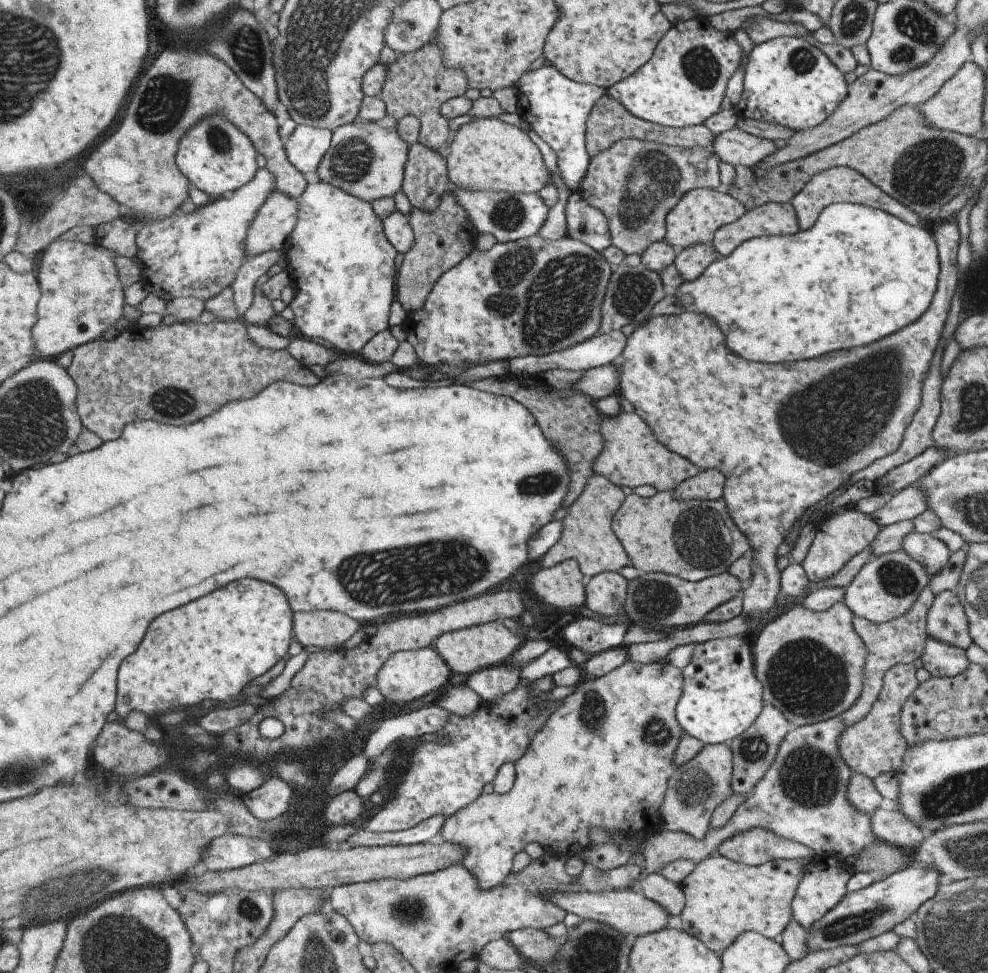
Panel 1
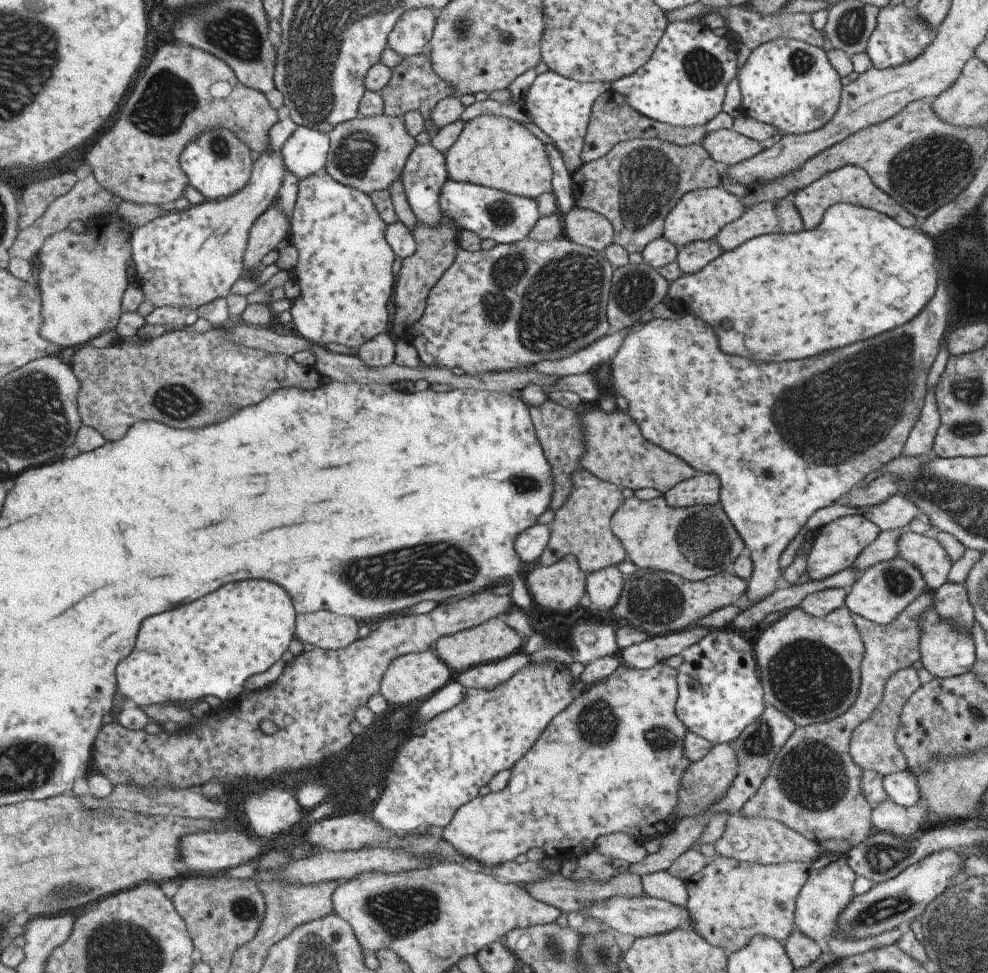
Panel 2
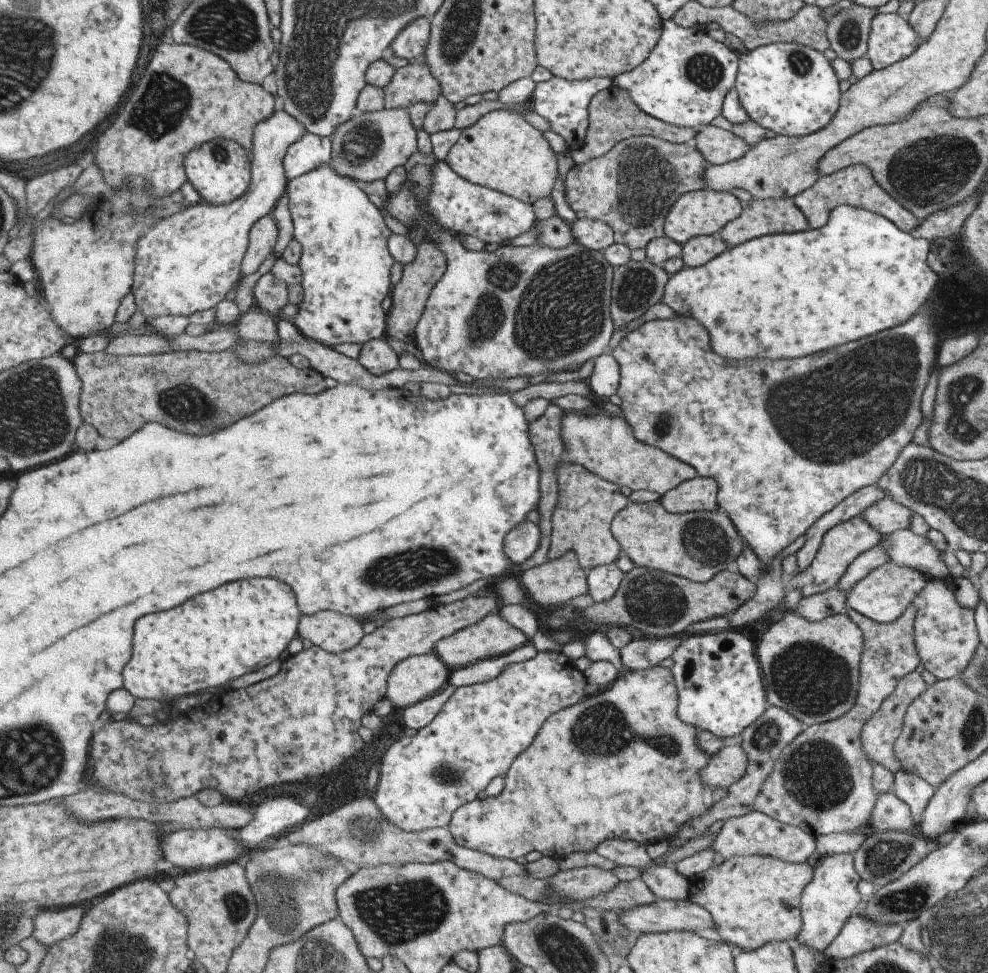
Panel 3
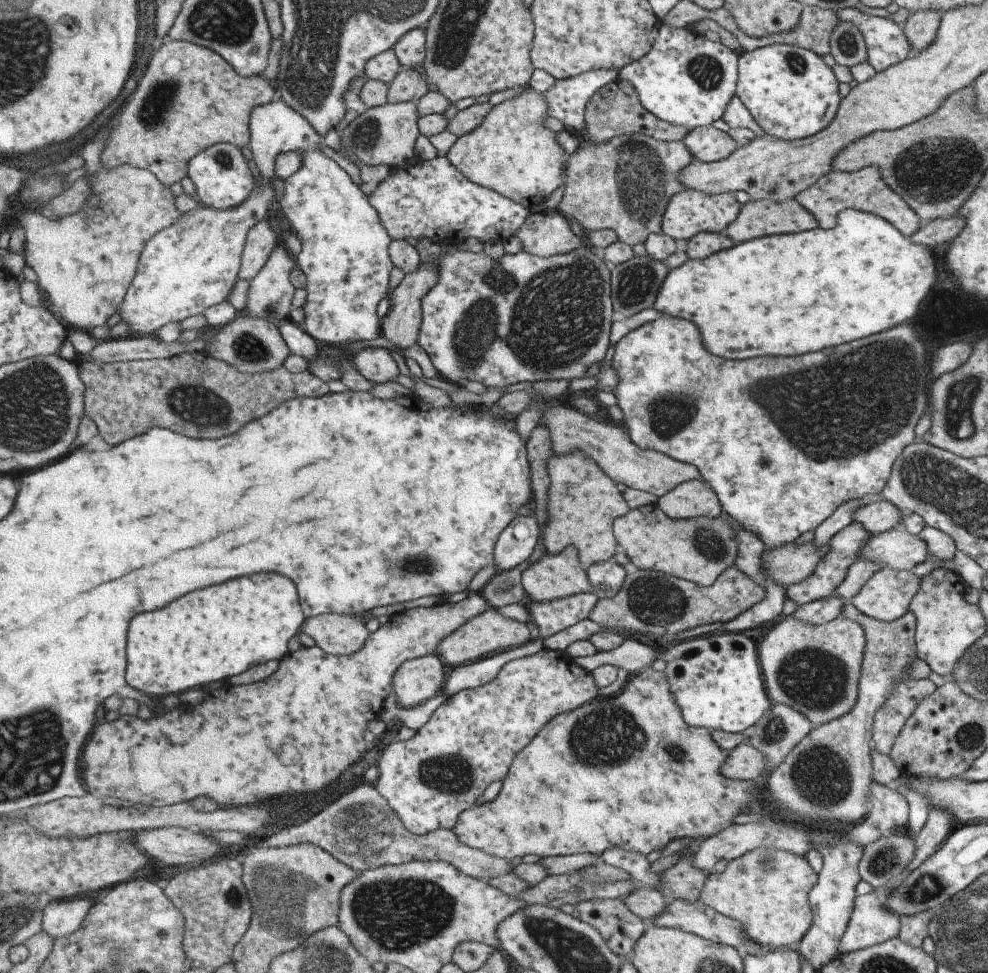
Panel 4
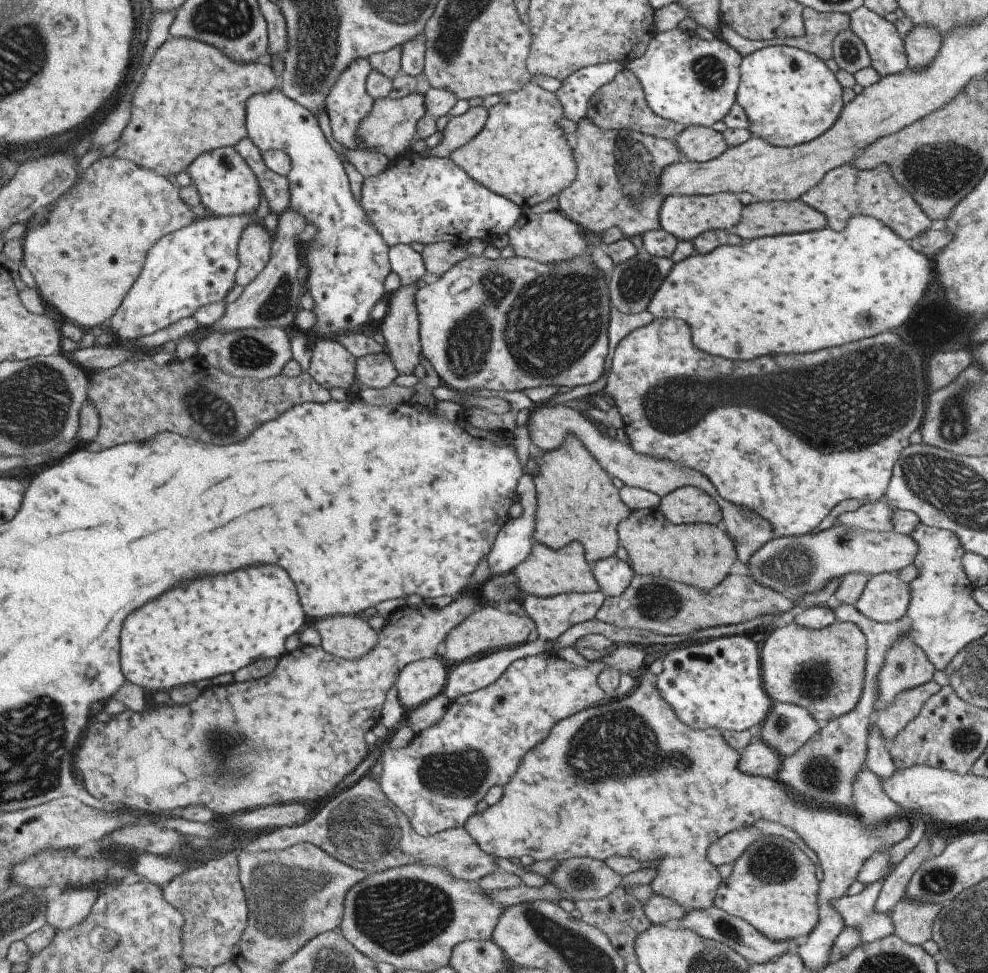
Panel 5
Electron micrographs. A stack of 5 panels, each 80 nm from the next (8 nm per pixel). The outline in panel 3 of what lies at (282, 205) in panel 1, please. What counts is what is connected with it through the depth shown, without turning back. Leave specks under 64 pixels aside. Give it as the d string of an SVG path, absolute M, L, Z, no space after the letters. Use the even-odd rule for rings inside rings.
M273 214L263 217L253 225L250 246L242 264L243 276L255 275L261 264L269 258L269 254L275 255L279 239L279 222Z

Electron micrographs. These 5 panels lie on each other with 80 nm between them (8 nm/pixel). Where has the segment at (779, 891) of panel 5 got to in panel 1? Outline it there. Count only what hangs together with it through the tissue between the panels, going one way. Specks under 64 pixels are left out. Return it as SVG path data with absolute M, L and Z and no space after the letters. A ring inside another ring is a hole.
M723 854L716 858L703 858L679 883L684 894L684 907L679 914L682 929L697 937L713 952L723 952L742 932L753 931L768 939L775 939L792 919L790 904L804 870L795 859L769 861L755 866L729 860Z

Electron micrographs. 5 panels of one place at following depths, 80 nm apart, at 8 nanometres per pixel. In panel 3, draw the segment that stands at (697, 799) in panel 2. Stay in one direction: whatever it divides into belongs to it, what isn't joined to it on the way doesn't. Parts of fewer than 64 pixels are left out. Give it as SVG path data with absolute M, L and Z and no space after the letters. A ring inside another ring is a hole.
M739 745L723 747L699 771L702 783L706 787L725 787L737 782L747 768L745 751Z

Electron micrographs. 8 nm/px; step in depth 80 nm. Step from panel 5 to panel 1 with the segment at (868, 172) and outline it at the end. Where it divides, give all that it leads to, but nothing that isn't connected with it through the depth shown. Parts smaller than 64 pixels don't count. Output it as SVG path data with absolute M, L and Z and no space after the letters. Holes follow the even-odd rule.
M831 167L814 174L803 185L803 188L792 196L789 202L794 208L799 231L807 230L815 222L821 210L831 203L867 205L889 213L909 226L921 224L918 216L911 212L909 208L899 204L892 196L879 190L874 184L871 184L870 180L867 180L862 174L849 167Z

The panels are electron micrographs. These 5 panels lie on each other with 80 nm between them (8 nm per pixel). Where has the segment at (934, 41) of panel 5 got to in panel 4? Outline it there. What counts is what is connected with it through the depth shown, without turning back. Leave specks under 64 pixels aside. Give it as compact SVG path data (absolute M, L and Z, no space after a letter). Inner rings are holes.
M915 10L910 12L902 27L903 34L911 46L912 54L925 50L933 40L942 16L937 10Z

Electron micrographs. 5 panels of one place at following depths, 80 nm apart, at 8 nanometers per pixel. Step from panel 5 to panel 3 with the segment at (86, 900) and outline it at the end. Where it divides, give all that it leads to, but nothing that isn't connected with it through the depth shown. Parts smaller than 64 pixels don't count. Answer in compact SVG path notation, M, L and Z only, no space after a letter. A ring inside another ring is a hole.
M83 906L55 908L55 910L39 912L33 937L49 949L54 944L79 932L83 916L85 916Z

